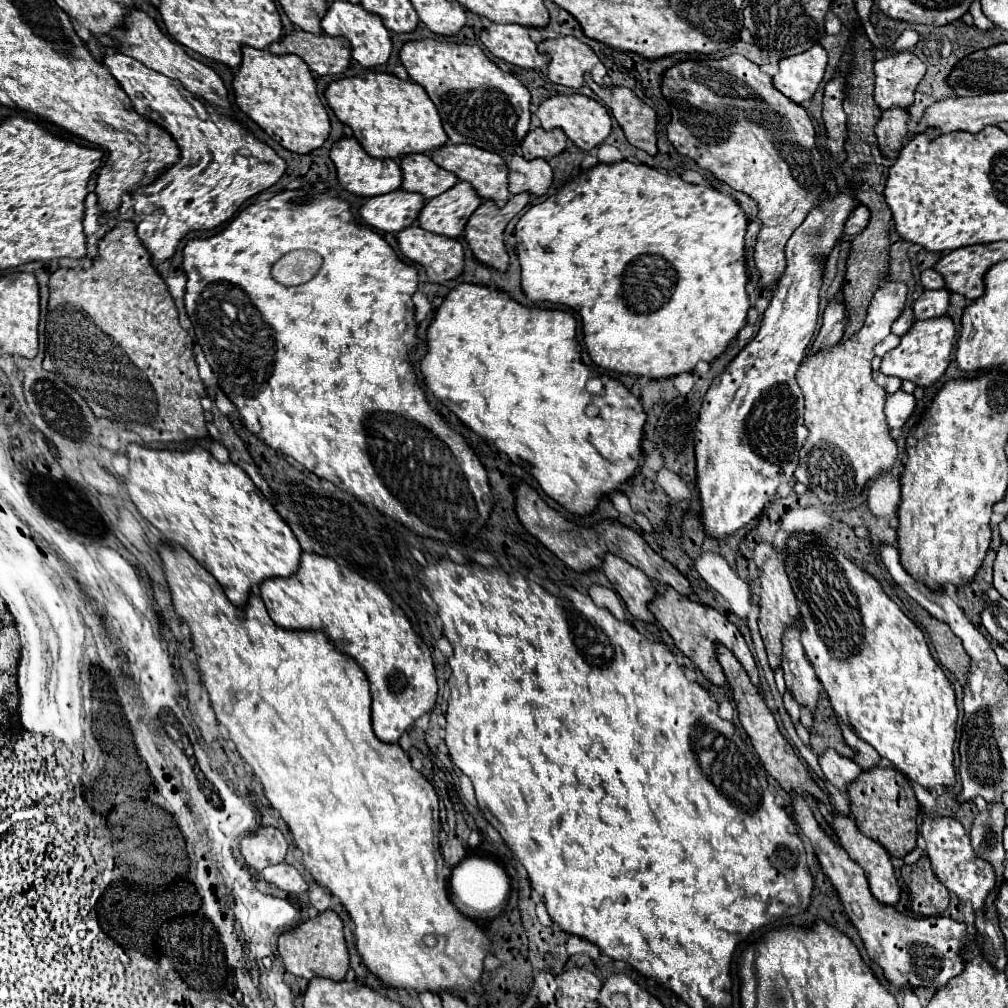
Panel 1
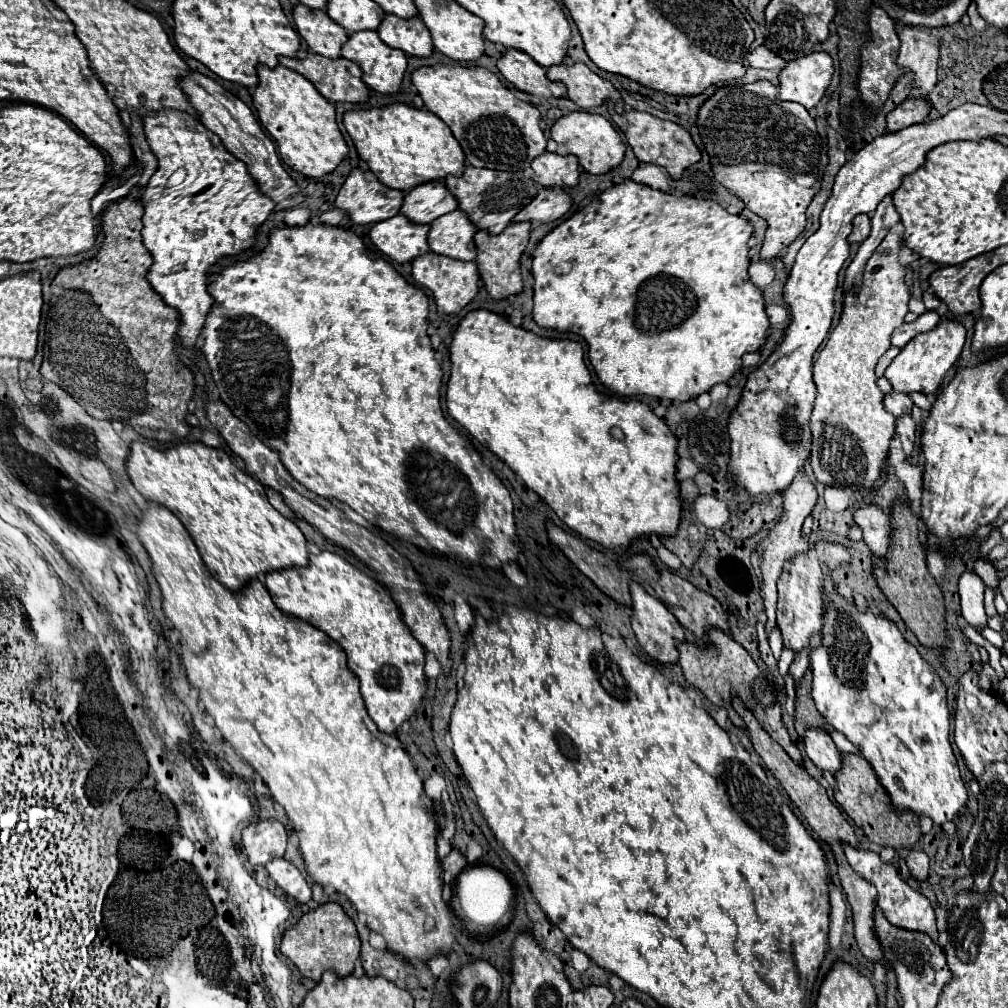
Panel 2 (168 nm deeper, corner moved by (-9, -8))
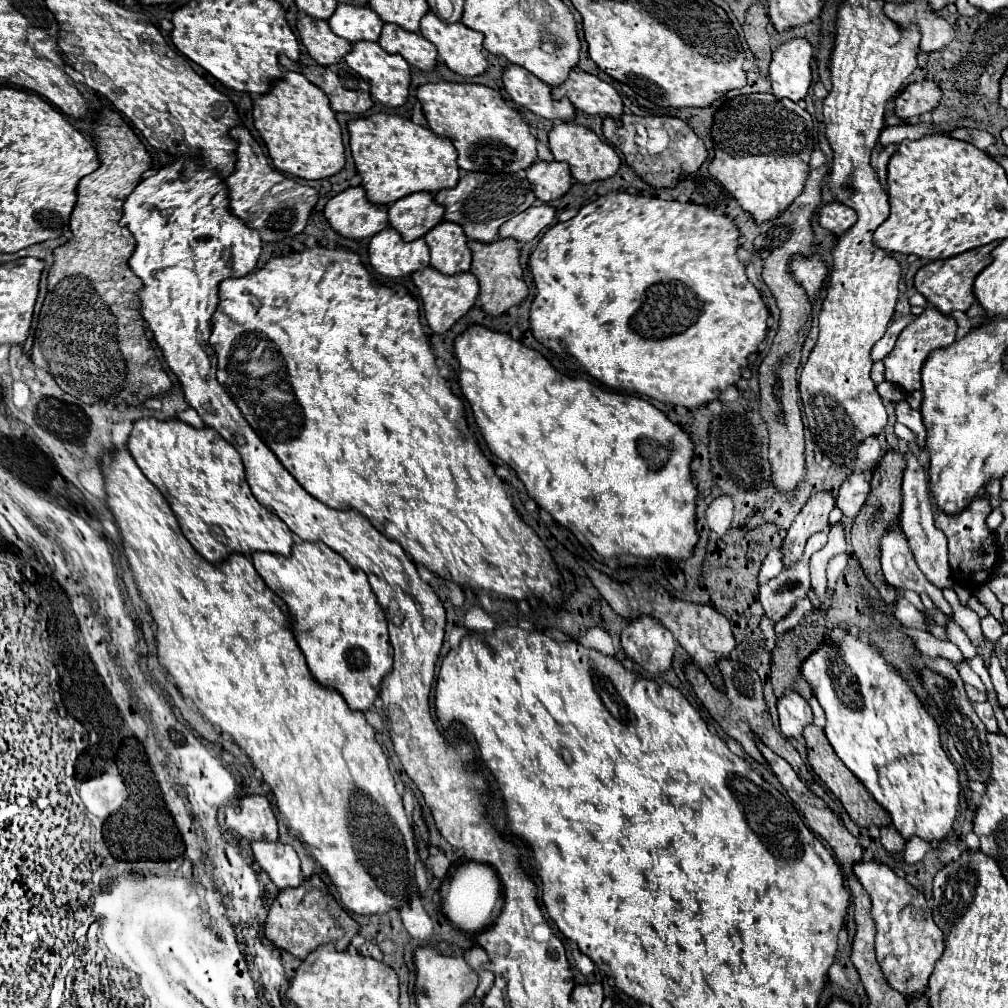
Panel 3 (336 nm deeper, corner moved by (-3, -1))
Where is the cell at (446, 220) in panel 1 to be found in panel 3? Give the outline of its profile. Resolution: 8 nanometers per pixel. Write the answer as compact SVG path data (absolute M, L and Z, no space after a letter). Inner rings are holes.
M438 224L428 236L424 236L432 266L446 274L454 276L456 272L468 272L472 264L472 252L468 248L468 240L464 232L460 232L460 224Z

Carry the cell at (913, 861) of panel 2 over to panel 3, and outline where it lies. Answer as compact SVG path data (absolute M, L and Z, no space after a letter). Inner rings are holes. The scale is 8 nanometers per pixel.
M882 826L880 828L880 842L888 852L902 852L904 844L906 844L906 840L892 826Z

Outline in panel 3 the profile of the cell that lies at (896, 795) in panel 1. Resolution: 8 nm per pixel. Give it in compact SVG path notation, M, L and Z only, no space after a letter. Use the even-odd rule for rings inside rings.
M808 724L804 728L804 740L806 740L806 748L808 748L808 762L812 766L812 770L824 780L824 784L832 790L832 794L842 802L842 806L846 808L848 816L862 828L870 828L870 826L888 826L888 814L884 812L884 808L880 808L880 804L876 804L876 800L868 794L868 790L860 784L860 780L856 780L856 776L852 776L852 772L848 772L848 768L844 768L844 764L840 764L840 758L832 752L832 746L828 744L824 730Z

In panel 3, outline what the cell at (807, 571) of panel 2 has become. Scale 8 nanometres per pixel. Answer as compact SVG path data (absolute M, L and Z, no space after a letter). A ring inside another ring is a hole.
M818 490L808 498L808 502L802 506L800 514L794 518L792 526L788 528L786 540L782 544L784 564L792 564L802 558L802 550L808 536L828 526L828 514L834 508L834 504L836 500L828 490Z

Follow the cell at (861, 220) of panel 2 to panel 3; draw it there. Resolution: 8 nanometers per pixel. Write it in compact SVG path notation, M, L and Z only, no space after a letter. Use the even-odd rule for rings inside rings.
M832 202L832 204L824 204L818 210L818 224L834 234L846 232L848 228L852 228L852 224L856 222L856 212L840 202Z

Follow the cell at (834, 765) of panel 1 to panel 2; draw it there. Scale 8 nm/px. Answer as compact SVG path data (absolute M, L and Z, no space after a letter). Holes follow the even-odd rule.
M822 729L808 731L804 735L804 749L806 749L806 755L820 771L836 775L842 769L842 755L826 731Z

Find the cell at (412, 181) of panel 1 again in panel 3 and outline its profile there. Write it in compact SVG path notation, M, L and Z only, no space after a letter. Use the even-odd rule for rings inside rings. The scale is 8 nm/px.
M420 192L406 196L388 208L388 222L404 242L424 238L426 232L440 224L440 216L444 216L442 208L432 204L432 196Z

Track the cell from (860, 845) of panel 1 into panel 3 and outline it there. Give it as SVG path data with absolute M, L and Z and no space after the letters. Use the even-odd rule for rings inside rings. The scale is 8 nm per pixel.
M876 860L856 864L856 878L872 898L872 916L876 920L876 958L890 988L898 990L906 1002L928 994L928 978L936 960L942 956L946 940L942 930L932 920L932 912L922 892L904 878L896 876L886 864Z

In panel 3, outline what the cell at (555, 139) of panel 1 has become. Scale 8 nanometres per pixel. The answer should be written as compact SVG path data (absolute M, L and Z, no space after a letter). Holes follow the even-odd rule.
M536 162L532 168L526 170L526 178L532 184L532 192L536 200L548 204L552 200L562 198L570 186L572 186L572 176L570 168L564 162Z

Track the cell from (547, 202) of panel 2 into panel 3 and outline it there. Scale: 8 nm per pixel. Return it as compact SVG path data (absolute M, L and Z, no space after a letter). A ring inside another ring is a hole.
M536 204L524 210L520 216L514 216L500 228L500 238L512 238L520 244L534 240L542 228L550 226L556 218L556 210L548 204Z

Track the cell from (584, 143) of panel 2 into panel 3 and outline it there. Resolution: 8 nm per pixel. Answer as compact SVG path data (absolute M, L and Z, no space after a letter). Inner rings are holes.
M556 124L550 132L550 150L558 162L566 162L570 166L570 174L582 184L612 178L620 168L620 158L616 150L600 140L592 130L578 124Z

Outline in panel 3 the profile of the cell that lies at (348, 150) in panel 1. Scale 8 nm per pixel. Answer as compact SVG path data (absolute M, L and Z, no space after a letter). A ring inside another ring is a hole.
M356 186L330 198L324 216L342 238L362 240L388 228L386 210L388 206L370 204L362 186Z

